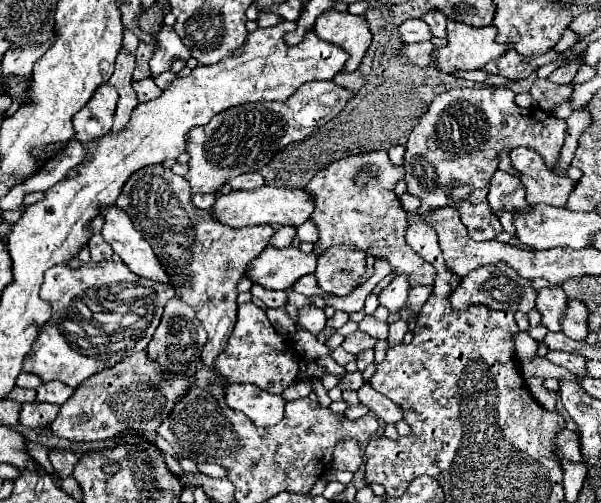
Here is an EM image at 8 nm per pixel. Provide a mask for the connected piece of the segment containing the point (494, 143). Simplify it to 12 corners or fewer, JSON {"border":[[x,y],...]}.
{"border":[[502,86],[438,94],[410,132],[418,212],[456,206],[470,238],[488,208],[500,152],[554,168],[566,122]]}

